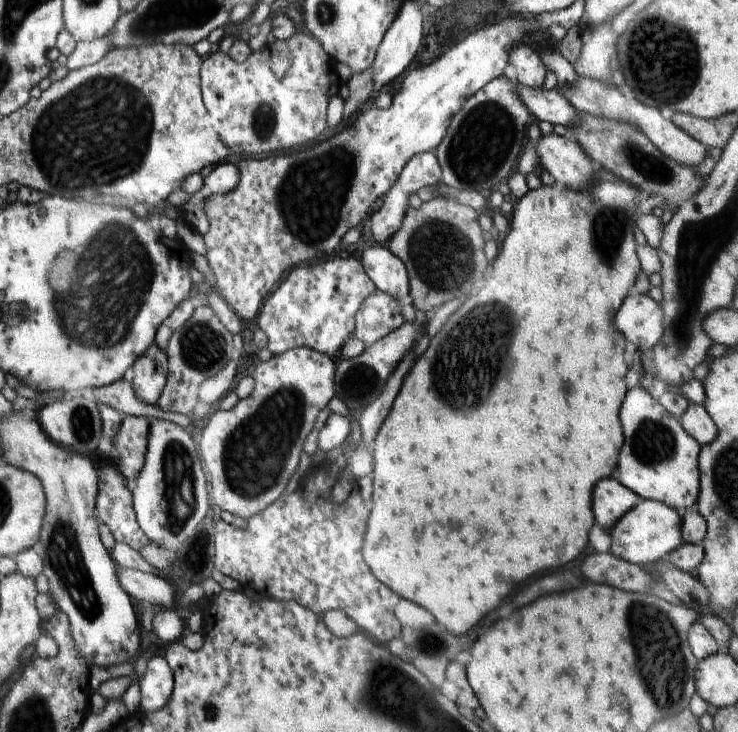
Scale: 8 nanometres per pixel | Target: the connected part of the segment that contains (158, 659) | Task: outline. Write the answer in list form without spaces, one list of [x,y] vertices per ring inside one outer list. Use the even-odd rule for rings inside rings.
[[[153,656],[148,660],[148,669],[144,678],[138,682],[141,691],[140,713],[150,713],[166,707],[171,698],[174,674],[162,656]]]

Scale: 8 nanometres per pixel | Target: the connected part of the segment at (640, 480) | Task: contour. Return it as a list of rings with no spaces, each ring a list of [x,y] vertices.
[[[640,385],[632,388],[622,404],[620,422],[624,428],[624,446],[618,456],[618,481],[625,488],[632,490],[642,499],[651,499],[672,508],[678,515],[684,516],[695,508],[699,500],[698,460],[702,446],[685,432],[684,428],[660,402],[657,402]]]

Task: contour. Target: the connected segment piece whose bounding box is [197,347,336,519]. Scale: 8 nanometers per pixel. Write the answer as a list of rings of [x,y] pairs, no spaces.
[[[295,347],[289,349],[287,352],[273,355],[268,361],[262,361],[256,365],[256,370],[252,377],[255,381],[255,388],[252,394],[246,399],[239,400],[238,404],[232,410],[221,411],[220,409],[209,416],[208,424],[206,427],[197,432],[200,438],[200,444],[197,449],[199,458],[203,465],[203,472],[206,481],[209,485],[209,500],[212,505],[219,506],[222,511],[230,512],[238,517],[250,519],[252,516],[262,513],[267,507],[270,507],[274,502],[277,502],[282,494],[292,486],[295,481],[296,470],[300,462],[300,455],[303,452],[303,445],[308,435],[314,429],[317,416],[321,410],[328,407],[330,400],[335,396],[334,378],[335,378],[336,360],[332,359],[320,352],[311,350],[307,347]]]

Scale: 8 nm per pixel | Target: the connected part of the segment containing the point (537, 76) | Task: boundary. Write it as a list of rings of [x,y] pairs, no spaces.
[[[522,42],[517,45],[511,51],[509,63],[515,69],[514,80],[520,86],[534,91],[543,88],[548,69],[532,44],[527,46]]]

